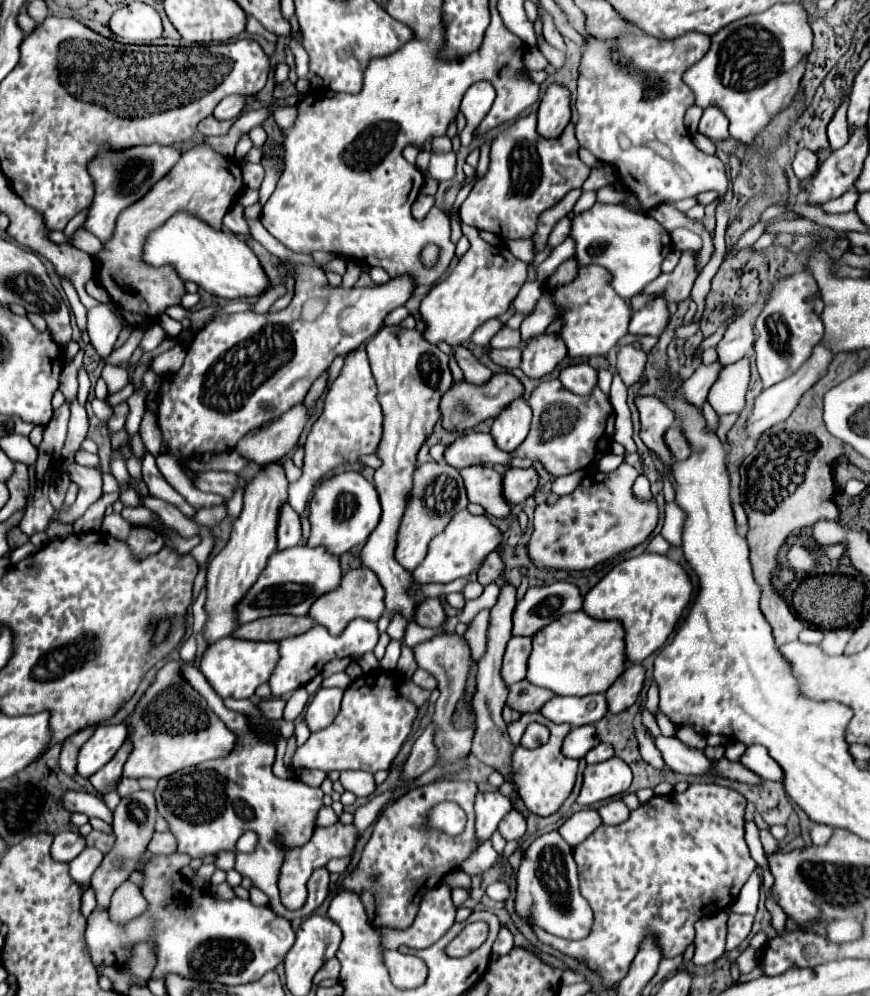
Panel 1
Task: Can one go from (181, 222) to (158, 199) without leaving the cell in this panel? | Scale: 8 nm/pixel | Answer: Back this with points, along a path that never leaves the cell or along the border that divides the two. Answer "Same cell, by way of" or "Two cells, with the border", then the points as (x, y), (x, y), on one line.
Two cells, with the border (152, 232), (154, 229), (162, 226), (172, 215), (180, 211), (193, 213), (209, 224)

